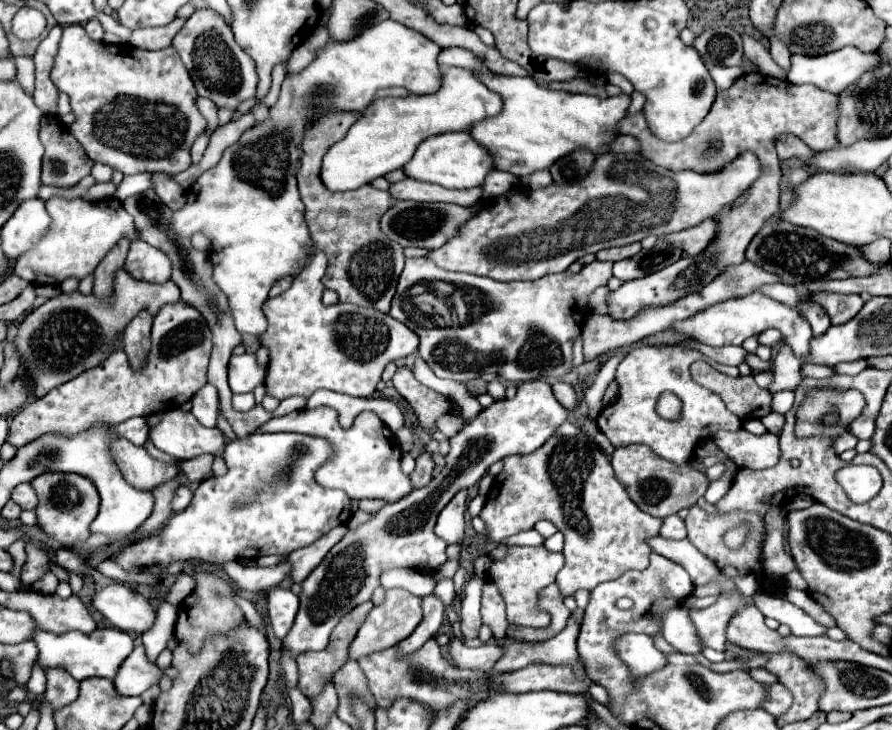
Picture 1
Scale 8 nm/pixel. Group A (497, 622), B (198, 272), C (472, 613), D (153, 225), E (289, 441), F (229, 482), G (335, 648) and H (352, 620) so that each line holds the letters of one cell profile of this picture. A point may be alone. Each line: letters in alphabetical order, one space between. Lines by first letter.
A
B D
C
E F
G H

